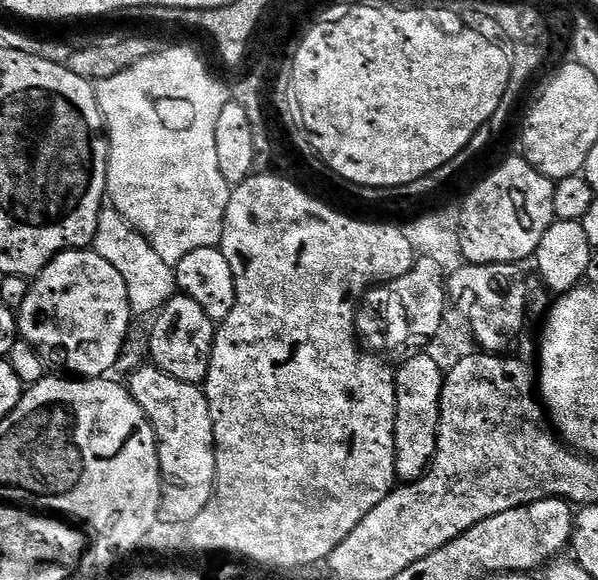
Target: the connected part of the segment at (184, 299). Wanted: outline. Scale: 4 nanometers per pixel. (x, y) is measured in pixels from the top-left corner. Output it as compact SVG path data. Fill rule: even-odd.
M176 293L175 297L169 299L162 310L154 315L152 322L155 323L149 326L149 337L150 361L153 365L161 372L173 376L173 380L202 387L207 380L217 329L217 324L209 320L209 316L205 316L205 308L201 308L197 300L189 300L189 296Z

